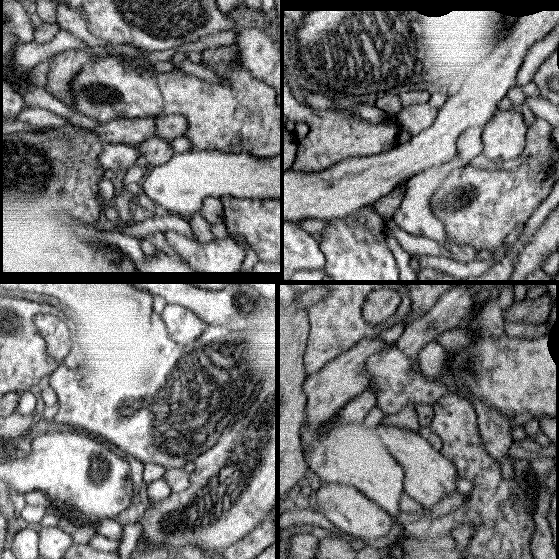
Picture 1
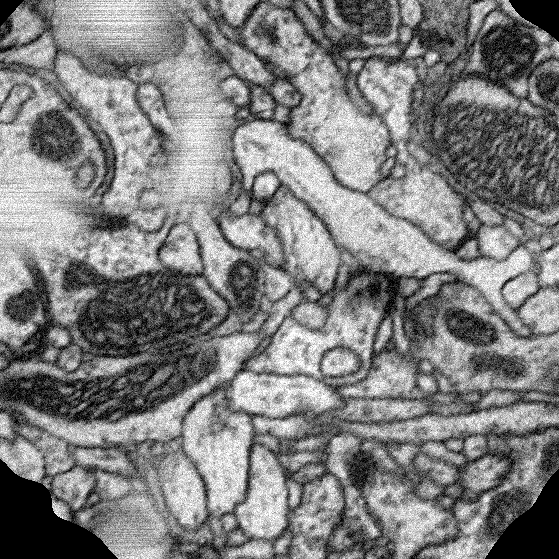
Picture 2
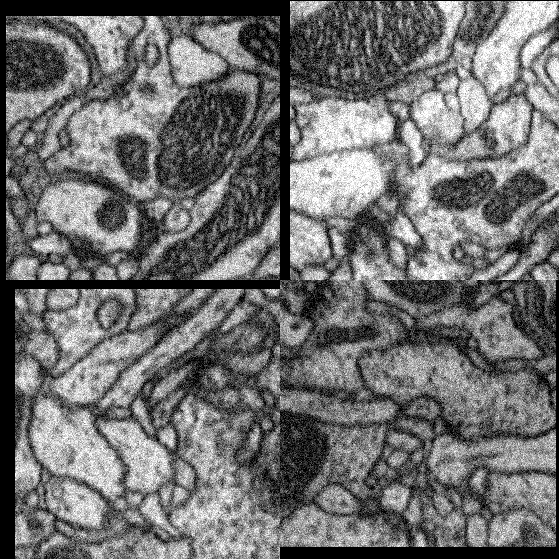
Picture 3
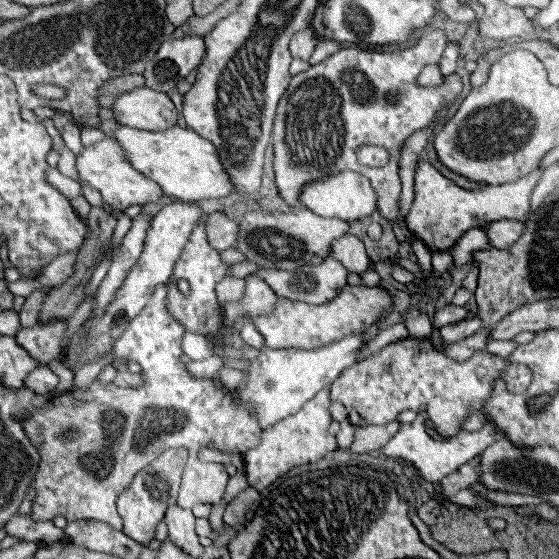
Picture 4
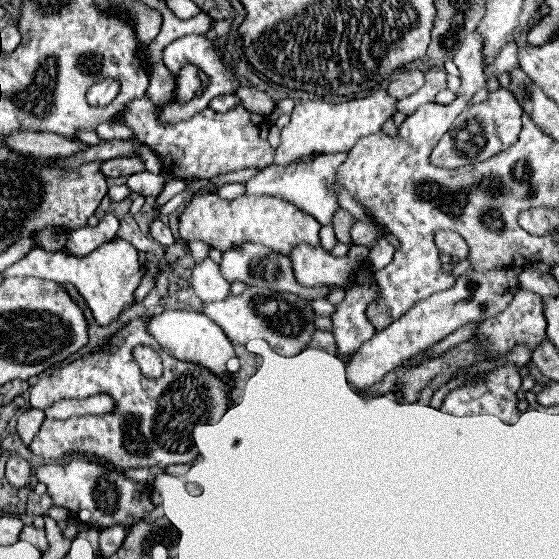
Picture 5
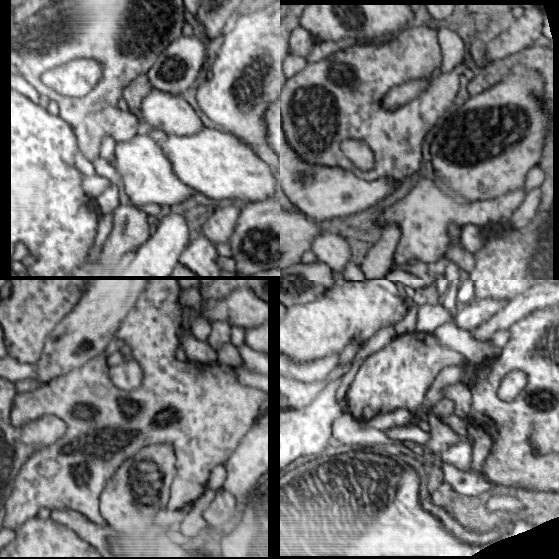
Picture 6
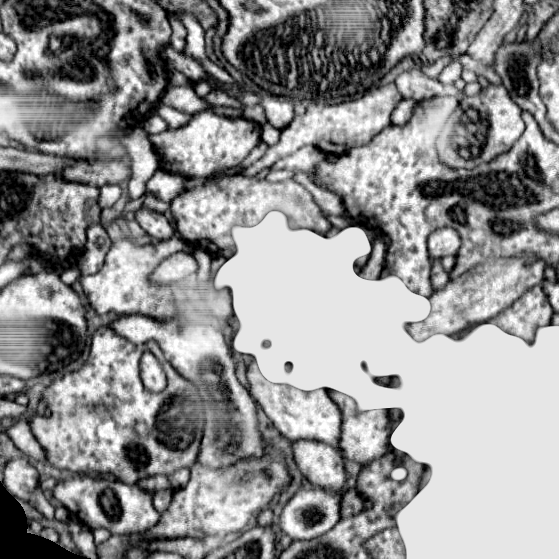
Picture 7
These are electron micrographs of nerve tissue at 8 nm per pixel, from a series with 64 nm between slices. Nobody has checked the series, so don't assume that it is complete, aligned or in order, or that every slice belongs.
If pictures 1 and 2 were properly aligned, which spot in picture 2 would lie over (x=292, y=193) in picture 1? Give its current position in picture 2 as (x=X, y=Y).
(x=350, y=213)

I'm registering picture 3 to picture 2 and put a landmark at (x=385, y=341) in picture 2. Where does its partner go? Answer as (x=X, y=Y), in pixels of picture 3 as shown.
(x=409, y=256)

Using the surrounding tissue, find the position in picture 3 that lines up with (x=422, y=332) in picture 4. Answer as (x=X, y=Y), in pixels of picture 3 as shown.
(x=445, y=443)

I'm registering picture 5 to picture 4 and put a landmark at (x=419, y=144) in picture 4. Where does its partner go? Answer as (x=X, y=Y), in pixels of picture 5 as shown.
(x=98, y=349)

